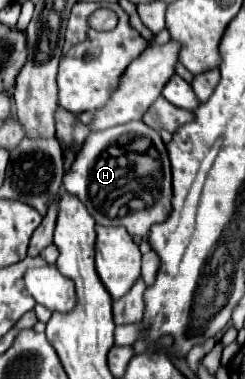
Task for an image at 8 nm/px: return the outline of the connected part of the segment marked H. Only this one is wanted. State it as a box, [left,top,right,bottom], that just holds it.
[63,122,171,236]

